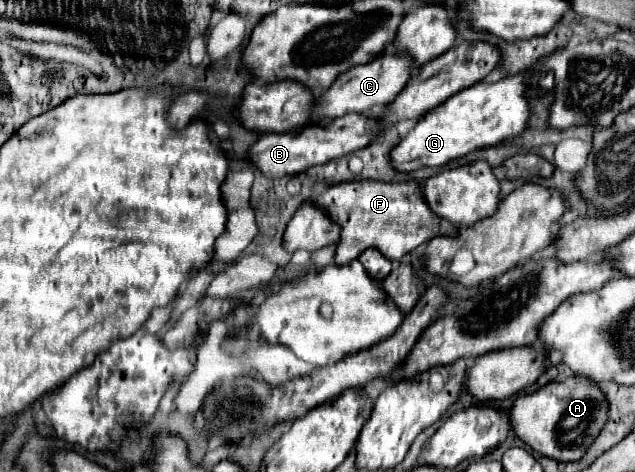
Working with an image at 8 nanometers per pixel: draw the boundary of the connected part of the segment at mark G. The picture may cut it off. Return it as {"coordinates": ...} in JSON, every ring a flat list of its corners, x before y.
{"coordinates":[[524,72,518,76,506,76,496,84,474,84,472,88,450,96,444,104,432,108,432,112,424,114,408,132,408,136,404,136,400,144,392,148,392,168,396,172,414,172,424,166,438,168,454,158,466,156,472,150,492,148,522,134,530,116,524,96,526,78,528,74]]}

